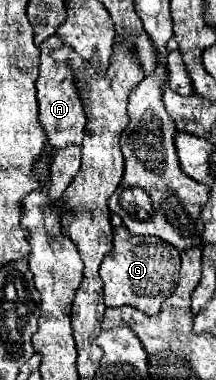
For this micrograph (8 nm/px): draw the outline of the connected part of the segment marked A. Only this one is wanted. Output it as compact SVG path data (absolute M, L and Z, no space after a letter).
M57 35L49 37L41 45L41 69L39 69L39 79L37 79L37 99L39 99L39 123L49 139L49 143L55 149L65 149L67 145L79 145L83 141L83 129L85 129L85 113L83 113L83 103L79 99L77 87L73 83L73 71L65 63L55 63L51 59L51 51L61 47L63 43L59 41Z

